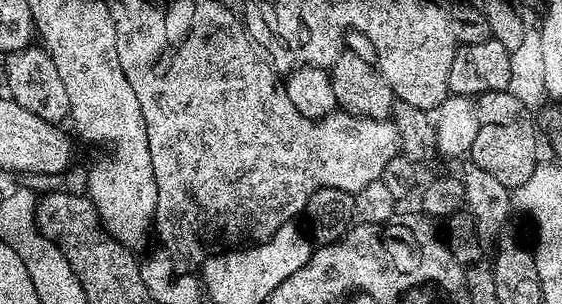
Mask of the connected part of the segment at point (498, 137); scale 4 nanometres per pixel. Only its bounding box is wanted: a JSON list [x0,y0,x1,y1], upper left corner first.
[468,92,538,188]

